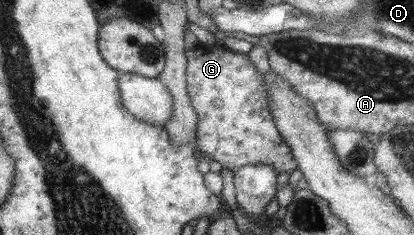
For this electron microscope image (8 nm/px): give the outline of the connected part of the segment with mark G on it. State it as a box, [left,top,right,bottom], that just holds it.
[185,43,296,174]

